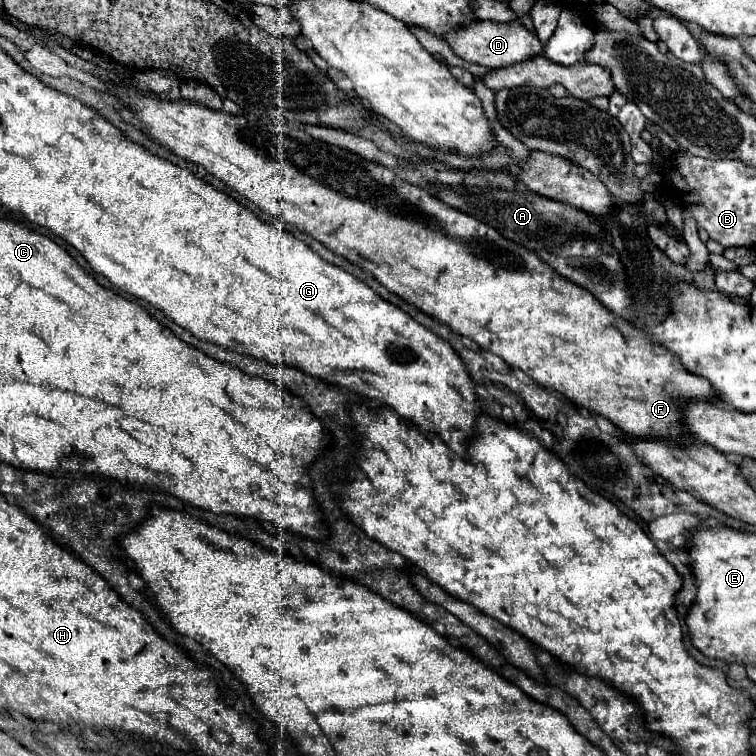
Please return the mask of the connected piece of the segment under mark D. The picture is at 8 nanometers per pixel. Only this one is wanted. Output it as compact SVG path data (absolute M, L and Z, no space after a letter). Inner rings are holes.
M476 20L476 22L472 22L460 30L450 30L446 42L464 60L482 64L482 66L492 68L492 70L532 60L532 58L540 56L544 50L544 44L536 38L536 34L526 30L520 22L498 24L498 22L490 22L490 20Z

